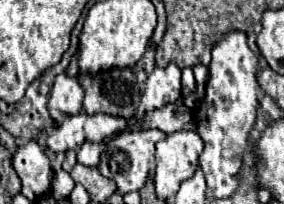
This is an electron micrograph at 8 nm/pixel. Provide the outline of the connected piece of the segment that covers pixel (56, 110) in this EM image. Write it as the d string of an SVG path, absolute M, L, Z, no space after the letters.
M58 74L48 98L48 112L54 122L60 122L60 116L72 116L82 112L84 90L80 88L76 78L66 74Z

